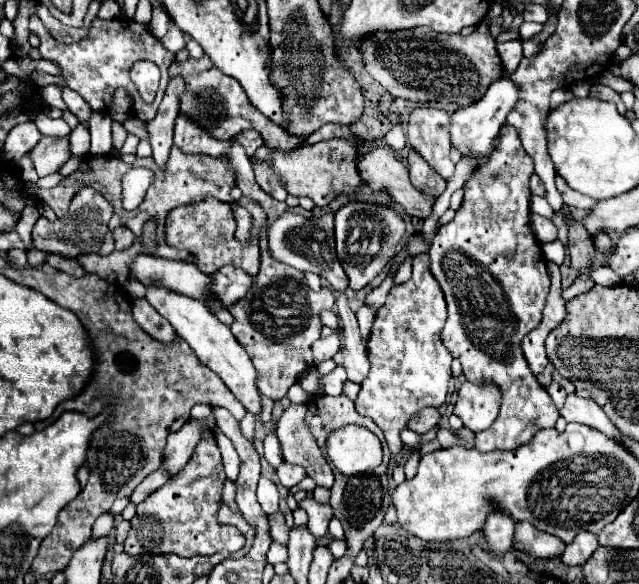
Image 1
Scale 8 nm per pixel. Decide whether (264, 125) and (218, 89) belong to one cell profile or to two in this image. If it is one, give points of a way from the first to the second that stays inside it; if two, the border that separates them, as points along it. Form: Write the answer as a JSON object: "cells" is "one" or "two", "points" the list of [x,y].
{"cells":"one","points":[[246,106]]}

